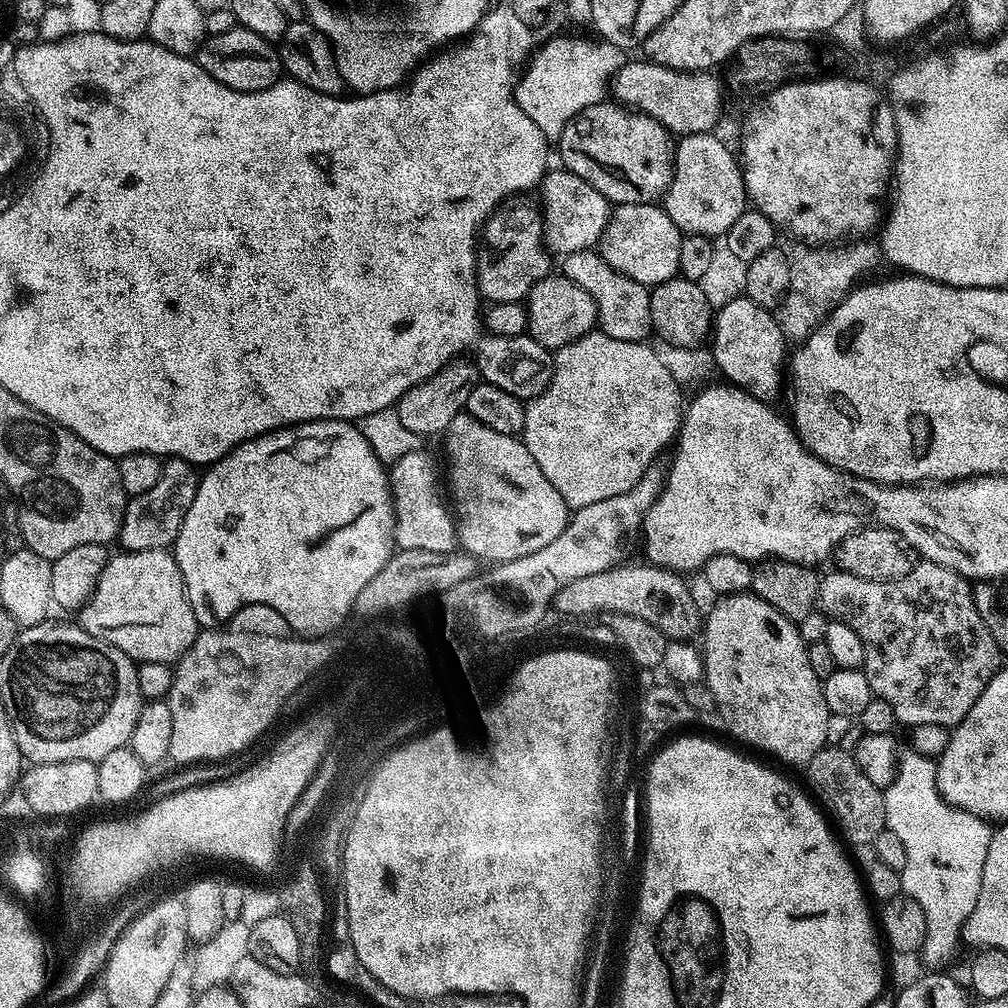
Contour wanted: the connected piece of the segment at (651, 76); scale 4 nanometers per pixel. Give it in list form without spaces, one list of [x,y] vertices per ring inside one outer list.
[[[647,58],[639,59],[629,59],[617,72],[612,74],[610,96],[615,103],[633,112],[640,112],[652,120],[657,120],[667,132],[671,132],[677,137],[689,136],[695,132],[713,131],[716,120],[722,115],[722,109],[720,109],[720,84],[712,77],[711,71],[676,72],[661,64],[653,64]]]

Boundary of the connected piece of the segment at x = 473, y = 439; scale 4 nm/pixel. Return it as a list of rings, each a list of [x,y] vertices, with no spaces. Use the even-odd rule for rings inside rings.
[[[462,411],[454,418],[454,422],[450,422],[443,440],[444,448],[448,451],[446,480],[447,483],[448,480],[452,483],[452,496],[456,499],[454,516],[458,521],[458,544],[469,556],[480,562],[483,562],[483,560],[492,560],[488,562],[503,562],[505,560],[513,560],[514,558],[526,558],[526,554],[534,554],[534,550],[542,550],[542,546],[547,546],[549,542],[554,542],[554,538],[558,538],[558,534],[562,534],[562,530],[566,530],[570,515],[568,503],[562,498],[562,494],[558,494],[558,490],[554,490],[554,486],[550,486],[550,478],[546,478],[546,474],[542,474],[542,466],[538,466],[538,462],[534,462],[534,454],[530,454],[530,450],[524,445],[523,439],[520,436],[498,434],[498,430],[490,430],[490,426],[482,426],[482,422],[478,422],[478,418],[469,416],[467,411]]]

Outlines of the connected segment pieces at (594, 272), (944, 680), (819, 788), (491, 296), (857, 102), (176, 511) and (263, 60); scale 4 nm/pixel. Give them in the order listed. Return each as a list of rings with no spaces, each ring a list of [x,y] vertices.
[[[587,248],[581,252],[570,252],[563,257],[563,275],[570,277],[596,303],[596,318],[599,331],[610,338],[622,338],[622,342],[644,342],[653,335],[650,318],[650,292],[647,287],[634,278],[626,278],[600,256],[599,251]]]
[[[925,559],[913,563],[910,574],[893,580],[858,578],[843,570],[835,571],[820,576],[818,608],[825,616],[846,622],[862,638],[866,646],[863,669],[873,697],[888,700],[901,725],[933,724],[948,730],[960,724],[1002,667],[998,642],[978,614],[978,606],[974,606],[972,584],[954,570]]]
[[[826,746],[821,752],[814,754],[814,758],[808,760],[807,787],[814,793],[815,799],[827,809],[830,816],[832,811],[831,819],[833,821],[836,819],[840,823],[839,831],[842,836],[844,831],[845,841],[848,839],[852,844],[871,846],[874,838],[878,838],[878,834],[882,834],[882,830],[886,827],[884,793],[881,788],[874,786],[874,782],[870,782],[870,778],[866,778],[866,774],[862,774],[862,770],[858,770],[855,755],[844,748],[846,747]]]
[[[520,204],[512,212],[512,244],[496,252],[488,261],[476,269],[476,281],[480,286],[480,295],[485,301],[521,302],[532,293],[532,287],[542,282],[553,271],[553,253],[546,243],[545,217],[539,207],[531,208]]]
[[[821,76],[819,78],[805,78],[790,80],[783,84],[775,85],[771,90],[765,91],[764,96],[748,112],[748,117],[742,120],[738,141],[738,159],[744,173],[744,191],[751,207],[761,212],[771,224],[775,224],[781,233],[789,232],[796,236],[797,241],[813,246],[824,246],[829,242],[840,242],[845,238],[860,238],[872,227],[878,224],[876,211],[879,210],[880,200],[890,188],[890,181],[894,176],[894,157],[896,154],[896,119],[892,113],[892,105],[878,89],[868,80],[854,80],[851,76]]]
[[[175,458],[165,459],[163,465],[162,478],[158,478],[158,483],[146,490],[146,494],[131,497],[124,508],[118,544],[121,544],[119,547],[125,552],[141,552],[175,545],[182,518],[186,518],[186,510],[190,510],[190,502],[194,502],[198,483],[197,469],[184,460]]]
[[[239,26],[226,30],[226,34],[208,36],[196,49],[194,59],[210,78],[239,92],[261,92],[282,79],[279,51],[258,34]]]

